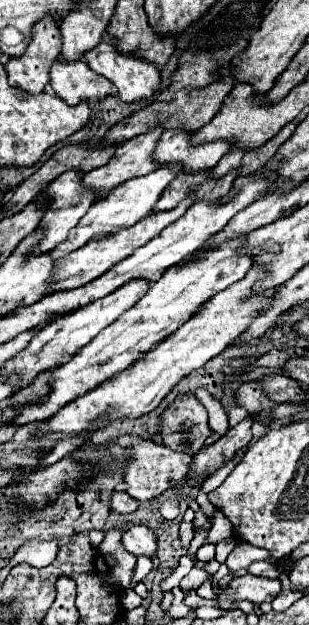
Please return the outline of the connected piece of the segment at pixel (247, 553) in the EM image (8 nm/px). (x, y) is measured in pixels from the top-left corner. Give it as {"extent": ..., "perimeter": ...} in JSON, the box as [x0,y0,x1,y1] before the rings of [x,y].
{"extent":[227,542,269,572],"perimeter":[[[239,542],[235,548],[233,548],[233,552],[227,556],[227,568],[231,570],[231,572],[237,572],[237,570],[241,570],[241,568],[247,568],[249,564],[253,564],[253,562],[257,562],[257,560],[267,560],[269,558],[269,552],[267,550],[263,550],[263,548],[255,548],[255,546],[251,546],[251,544],[247,544],[247,542]]]}

